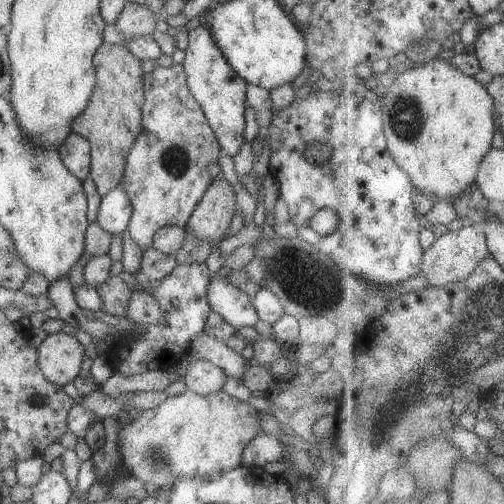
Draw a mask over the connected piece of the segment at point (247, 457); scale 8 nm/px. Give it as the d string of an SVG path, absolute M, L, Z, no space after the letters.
M259 432L251 442L247 442L241 452L241 465L263 467L267 462L284 460L285 446L275 439L275 435Z

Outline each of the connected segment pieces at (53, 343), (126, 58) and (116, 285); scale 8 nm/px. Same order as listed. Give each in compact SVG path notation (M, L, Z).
M53 327L37 350L37 366L43 376L59 388L71 383L87 364L83 346L75 337Z
M101 42L99 48L93 54L93 70L95 70L95 84L93 92L89 96L89 102L81 114L77 114L69 130L81 138L85 138L90 146L90 178L97 188L97 192L102 196L107 194L112 188L119 185L119 180L123 176L123 166L125 166L125 156L129 148L133 146L135 138L141 132L141 106L143 104L143 74L140 60L137 60L131 52L122 44L107 44Z
M119 275L108 276L107 280L95 288L95 292L101 298L101 310L106 314L120 318L125 318L125 308L131 296L131 290Z

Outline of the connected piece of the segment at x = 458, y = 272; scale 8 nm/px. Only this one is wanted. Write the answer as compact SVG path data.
M468 221L460 229L449 231L434 240L423 255L422 274L429 284L444 287L449 283L457 283L458 280L468 279L475 272L477 265L489 256L491 254L487 246L487 236Z

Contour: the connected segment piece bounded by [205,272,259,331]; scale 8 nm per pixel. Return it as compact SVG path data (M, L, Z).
M225 272L211 273L207 284L207 304L217 312L235 331L254 326L259 320L251 298L229 282Z

